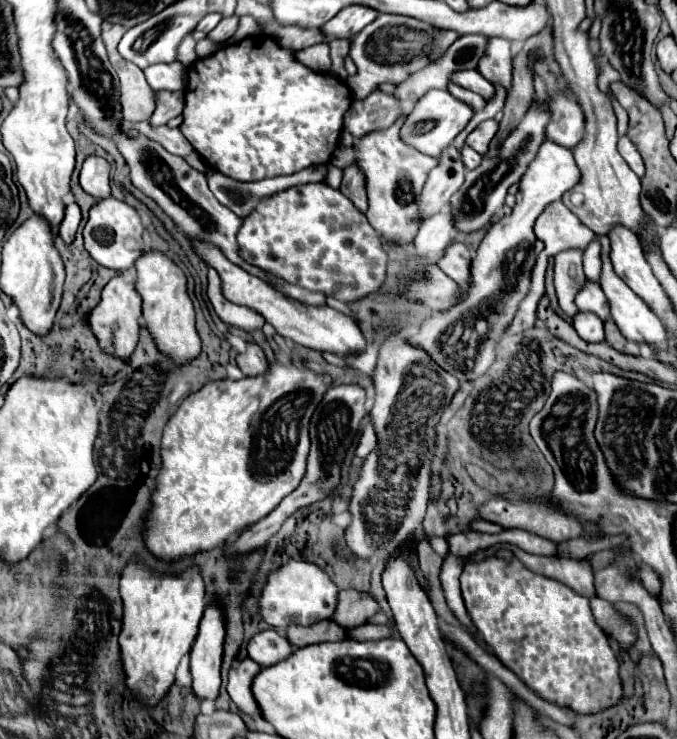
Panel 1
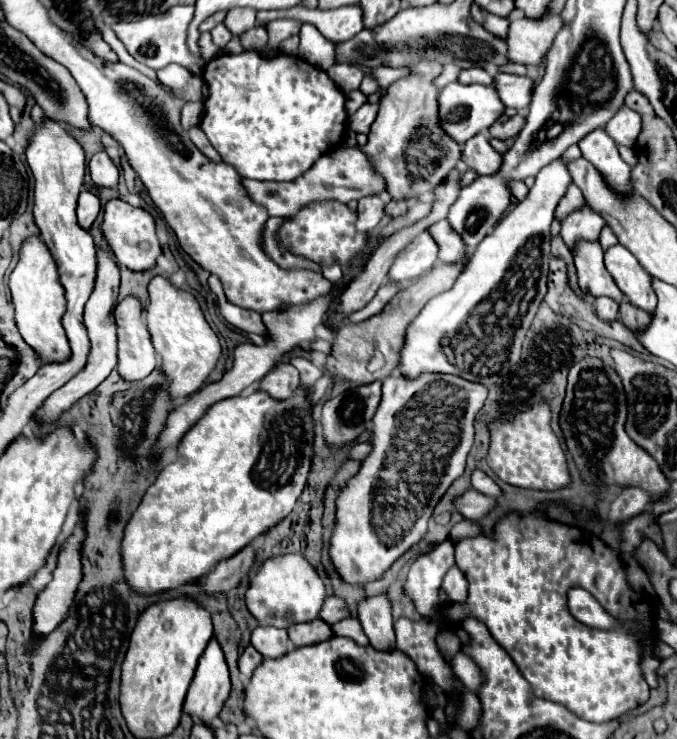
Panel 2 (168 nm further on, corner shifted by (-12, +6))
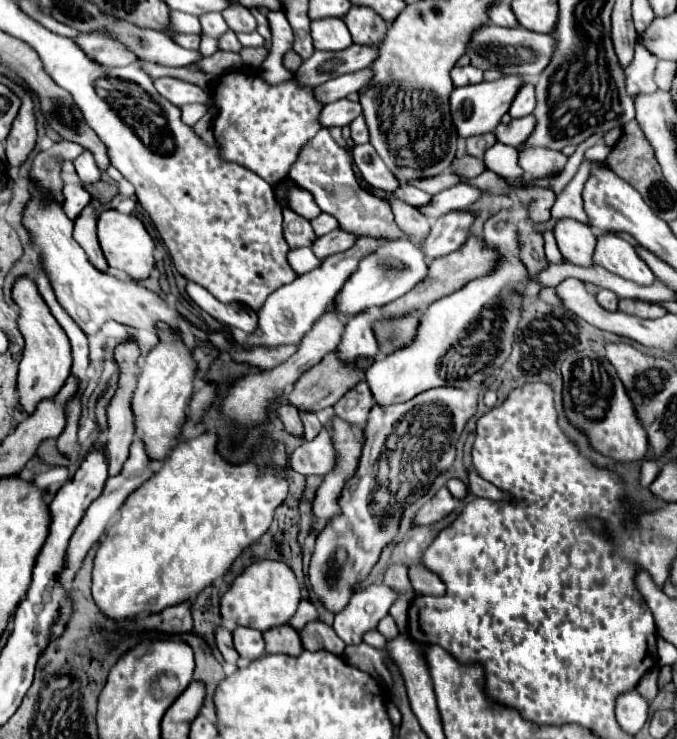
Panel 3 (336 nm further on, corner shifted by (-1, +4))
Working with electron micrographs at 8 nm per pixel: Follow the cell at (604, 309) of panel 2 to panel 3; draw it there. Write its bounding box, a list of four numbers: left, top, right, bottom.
[597,290,619,312]

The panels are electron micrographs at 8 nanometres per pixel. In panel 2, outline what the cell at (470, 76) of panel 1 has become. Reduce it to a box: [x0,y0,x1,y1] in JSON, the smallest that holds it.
[494,72,532,110]

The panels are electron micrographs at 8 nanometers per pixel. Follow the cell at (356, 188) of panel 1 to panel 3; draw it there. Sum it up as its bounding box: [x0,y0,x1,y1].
[311,230,355,260]

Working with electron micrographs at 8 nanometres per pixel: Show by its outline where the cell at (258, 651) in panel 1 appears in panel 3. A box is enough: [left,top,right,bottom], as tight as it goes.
[233,626,265,660]

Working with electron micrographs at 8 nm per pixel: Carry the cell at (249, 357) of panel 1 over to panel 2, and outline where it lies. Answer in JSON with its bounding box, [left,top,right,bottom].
[262,362,300,400]

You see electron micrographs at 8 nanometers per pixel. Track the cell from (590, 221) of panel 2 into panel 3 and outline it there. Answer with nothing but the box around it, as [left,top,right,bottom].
[551,160,591,222]

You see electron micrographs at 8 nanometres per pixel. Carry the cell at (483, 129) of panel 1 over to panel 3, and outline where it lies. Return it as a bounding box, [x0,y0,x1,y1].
[495,114,535,148]

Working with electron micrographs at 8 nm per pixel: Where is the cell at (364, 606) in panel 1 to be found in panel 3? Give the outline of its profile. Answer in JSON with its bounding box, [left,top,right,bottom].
[287,600,317,630]

